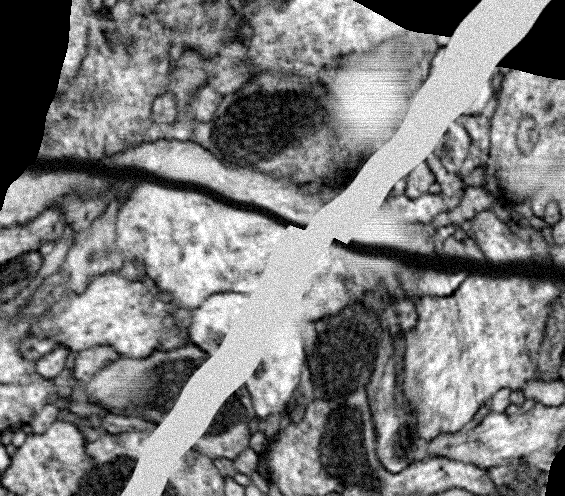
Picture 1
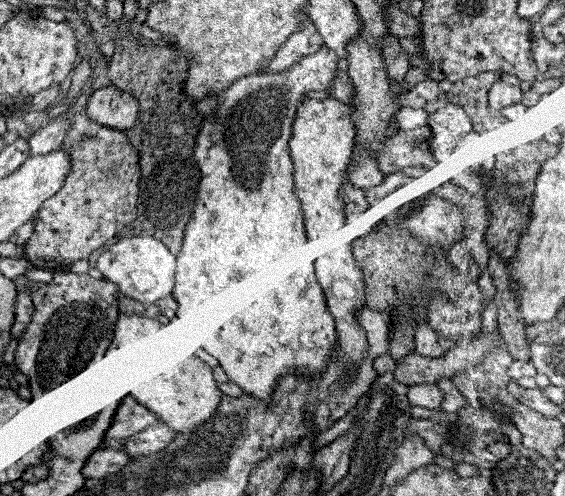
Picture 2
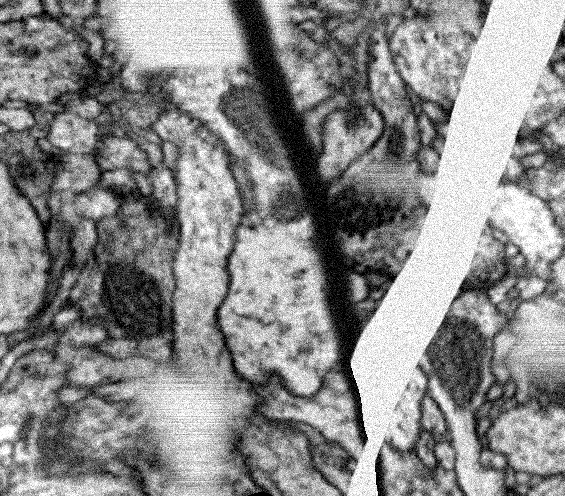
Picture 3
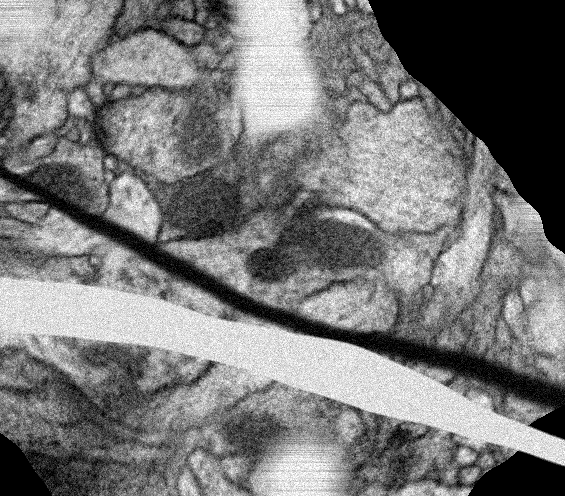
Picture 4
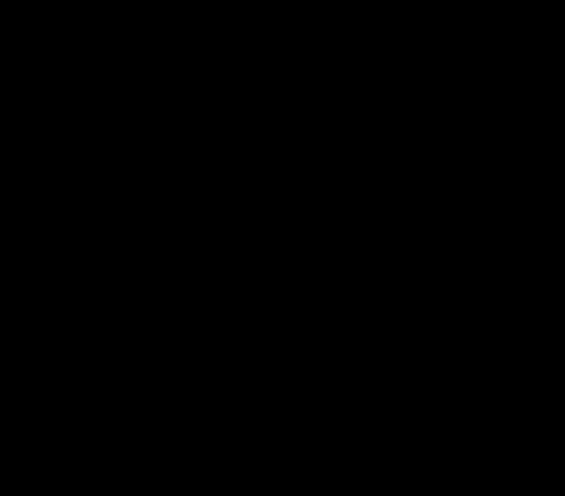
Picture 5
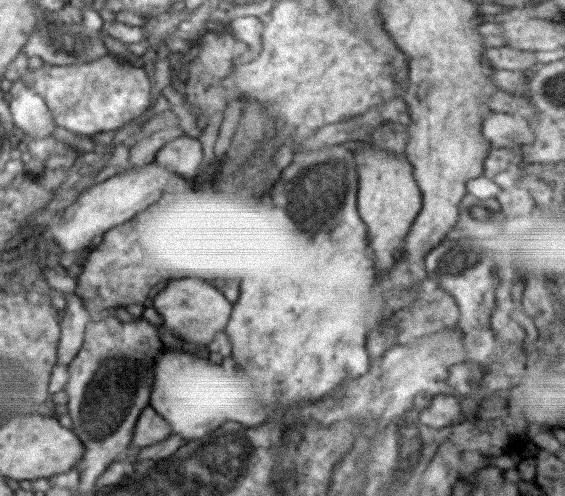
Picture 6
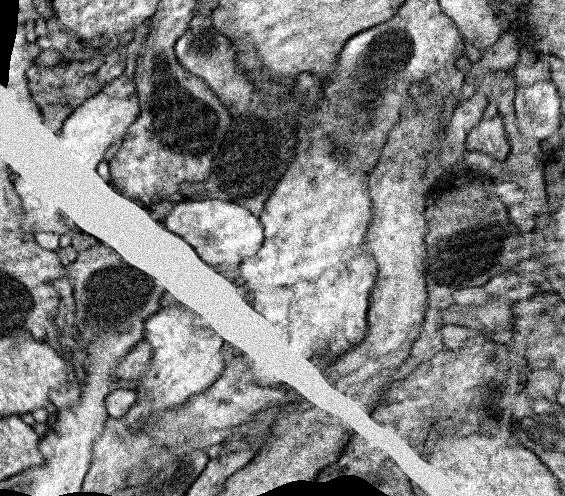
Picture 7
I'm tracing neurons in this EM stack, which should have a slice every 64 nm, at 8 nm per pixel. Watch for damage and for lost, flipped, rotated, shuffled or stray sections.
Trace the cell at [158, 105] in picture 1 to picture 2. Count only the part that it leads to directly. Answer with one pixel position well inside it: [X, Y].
[426, 396]

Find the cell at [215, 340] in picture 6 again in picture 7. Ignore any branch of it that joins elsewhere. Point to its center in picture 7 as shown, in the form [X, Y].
[228, 270]

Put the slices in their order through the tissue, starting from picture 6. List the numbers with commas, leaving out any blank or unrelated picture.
6, 2, 4, 3, 7, 1

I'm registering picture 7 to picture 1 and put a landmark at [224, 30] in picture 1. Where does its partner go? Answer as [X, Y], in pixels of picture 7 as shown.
[541, 302]

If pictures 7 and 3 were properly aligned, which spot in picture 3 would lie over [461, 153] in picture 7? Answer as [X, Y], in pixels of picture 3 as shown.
[149, 175]

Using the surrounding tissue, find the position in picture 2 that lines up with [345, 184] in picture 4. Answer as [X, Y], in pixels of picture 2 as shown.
[211, 72]

